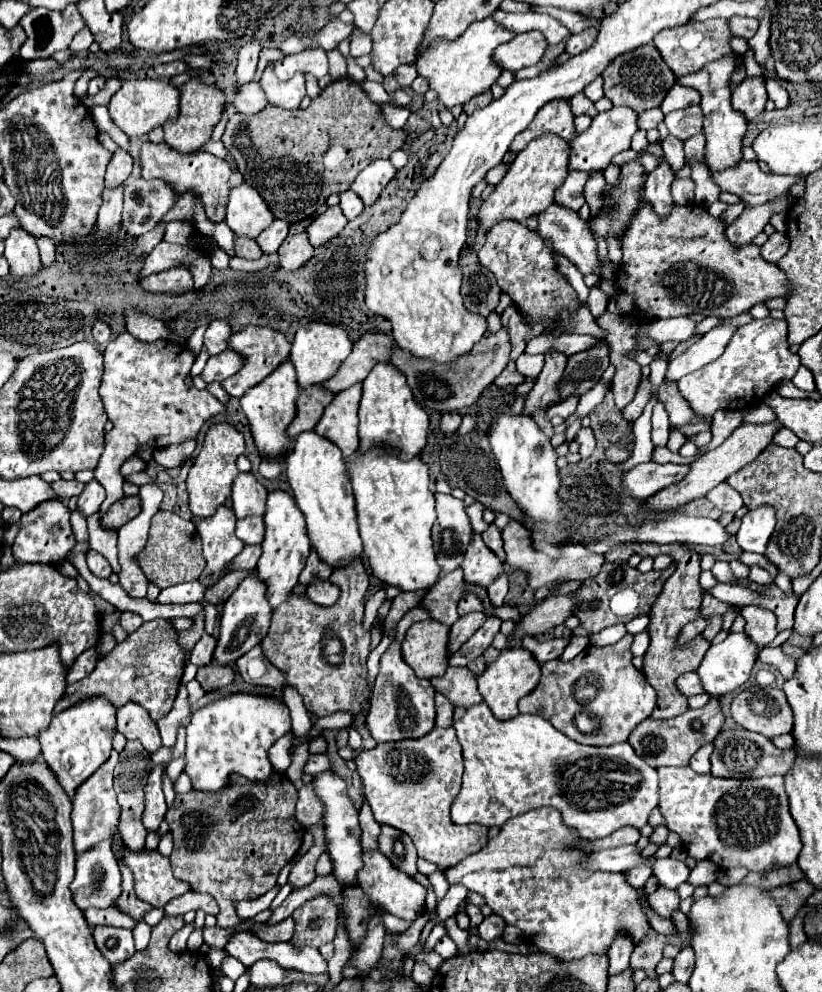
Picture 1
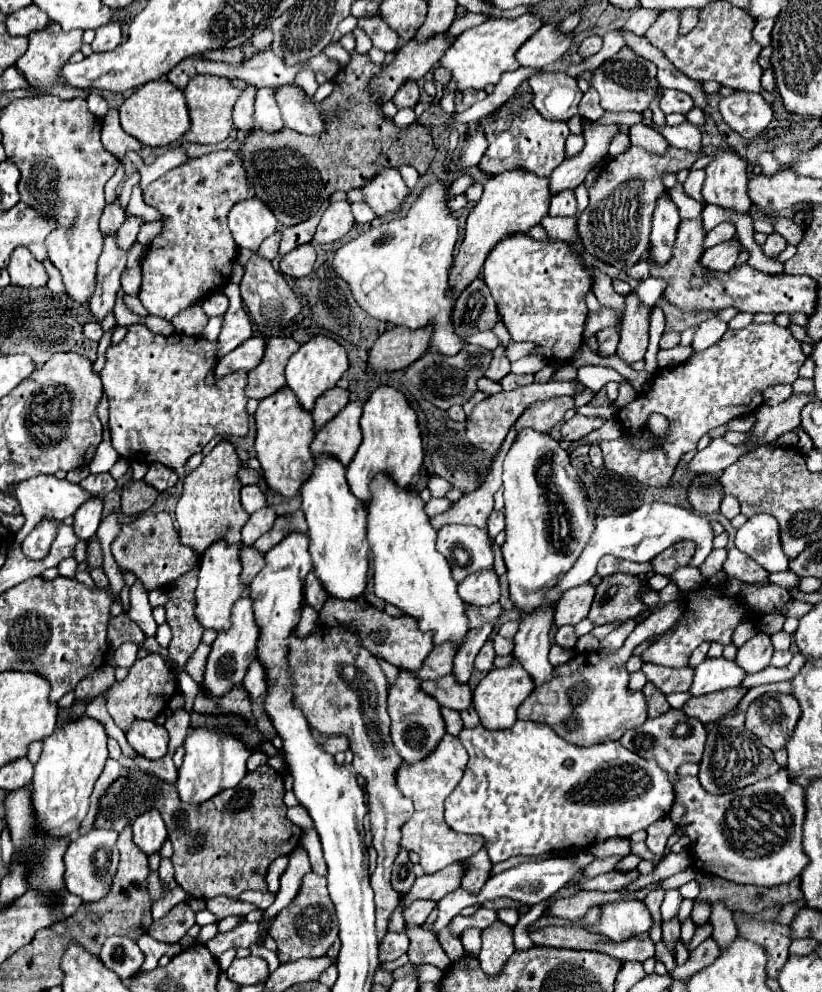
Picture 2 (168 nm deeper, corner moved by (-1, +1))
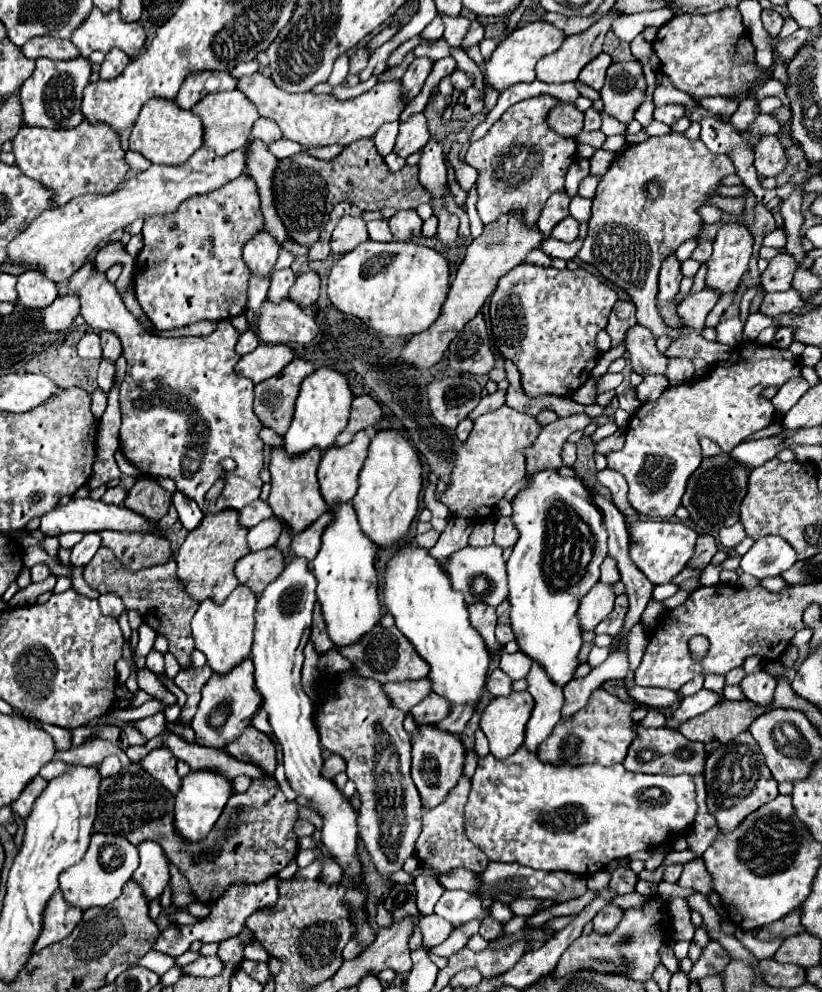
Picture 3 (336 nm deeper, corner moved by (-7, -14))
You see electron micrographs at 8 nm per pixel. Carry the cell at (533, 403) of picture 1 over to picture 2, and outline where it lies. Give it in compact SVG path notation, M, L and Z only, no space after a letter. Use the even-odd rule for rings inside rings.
M560 396L560 398L554 398L554 400L532 404L518 418L518 422L514 426L516 428L516 434L522 428L532 428L536 432L548 434L564 418L566 410L570 410L570 408L574 408L574 398L570 398L570 396Z

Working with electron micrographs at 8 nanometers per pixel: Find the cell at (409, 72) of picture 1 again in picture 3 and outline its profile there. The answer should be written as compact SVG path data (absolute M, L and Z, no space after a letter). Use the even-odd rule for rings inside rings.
M414 113L404 123L400 123L400 133L394 149L402 157L408 157L410 153L422 149L428 143L428 139L430 139L430 133L428 133L428 123L424 113Z

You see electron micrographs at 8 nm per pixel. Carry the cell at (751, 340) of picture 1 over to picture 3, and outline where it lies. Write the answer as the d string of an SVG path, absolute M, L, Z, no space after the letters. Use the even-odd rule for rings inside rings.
M744 341L740 347L730 351L730 357L724 363L716 363L704 377L692 379L688 383L670 385L656 403L650 401L646 405L640 405L636 413L632 415L628 429L626 429L626 441L620 451L610 453L608 467L624 475L628 483L628 501L630 505L648 517L654 519L668 519L674 515L676 507L680 505L680 499L686 491L688 477L698 469L702 461L700 453L700 439L708 437L714 443L722 447L724 453L730 453L732 447L742 443L748 435L752 435L758 429L764 429L774 419L774 407L772 403L762 395L766 387L782 387L792 377L802 377L802 361L796 357L790 349L780 349L772 345L760 345L756 341Z

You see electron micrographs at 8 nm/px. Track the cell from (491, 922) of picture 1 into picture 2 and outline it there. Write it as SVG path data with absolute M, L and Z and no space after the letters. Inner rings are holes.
M498 920L482 932L482 950L478 954L478 962L486 976L498 976L498 972L504 968L506 960L512 954L514 954L514 940L510 926Z

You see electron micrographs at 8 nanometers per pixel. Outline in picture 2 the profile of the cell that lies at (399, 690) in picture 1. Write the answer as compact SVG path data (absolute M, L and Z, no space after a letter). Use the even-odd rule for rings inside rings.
M400 670L396 684L390 686L388 714L392 718L390 732L392 732L394 748L400 752L400 756L404 758L406 764L416 764L416 762L424 760L426 756L430 756L430 752L434 752L434 746L438 746L438 742L446 734L446 724L440 714L438 702L422 692L420 680L416 680L412 676L412 672Z

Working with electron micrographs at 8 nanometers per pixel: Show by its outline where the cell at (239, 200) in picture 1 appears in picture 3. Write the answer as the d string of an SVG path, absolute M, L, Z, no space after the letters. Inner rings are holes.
M260 229L250 241L246 241L242 257L252 273L268 275L278 259L278 253L278 241L266 229Z

